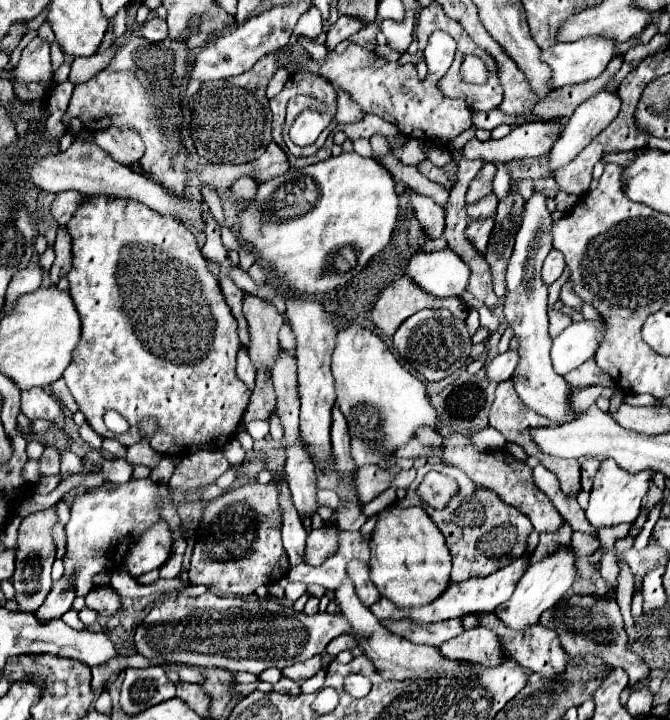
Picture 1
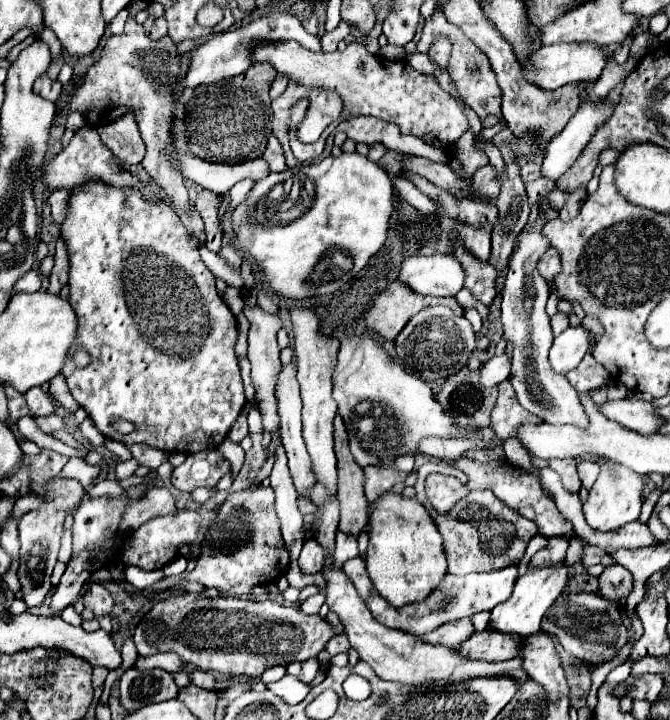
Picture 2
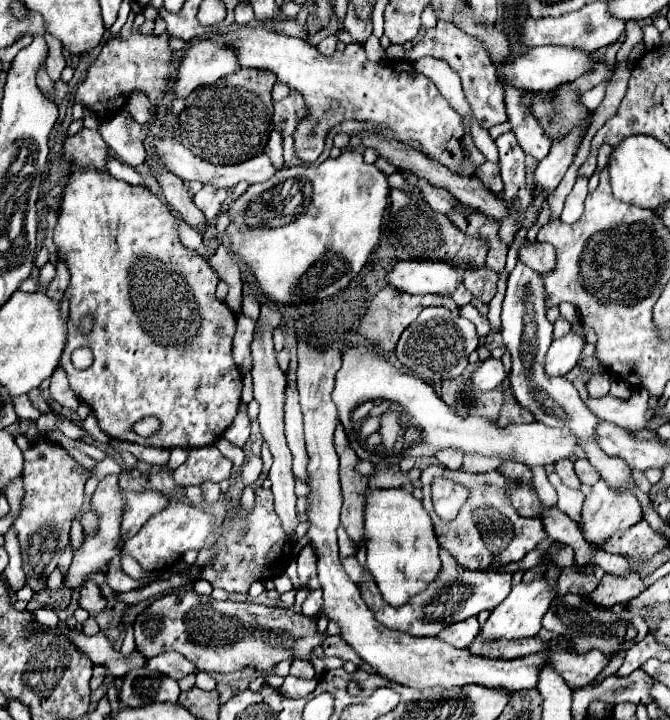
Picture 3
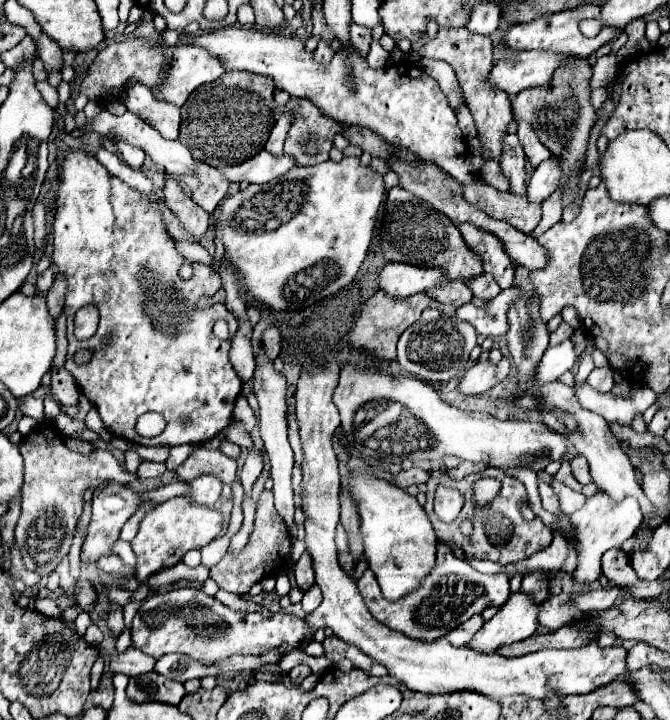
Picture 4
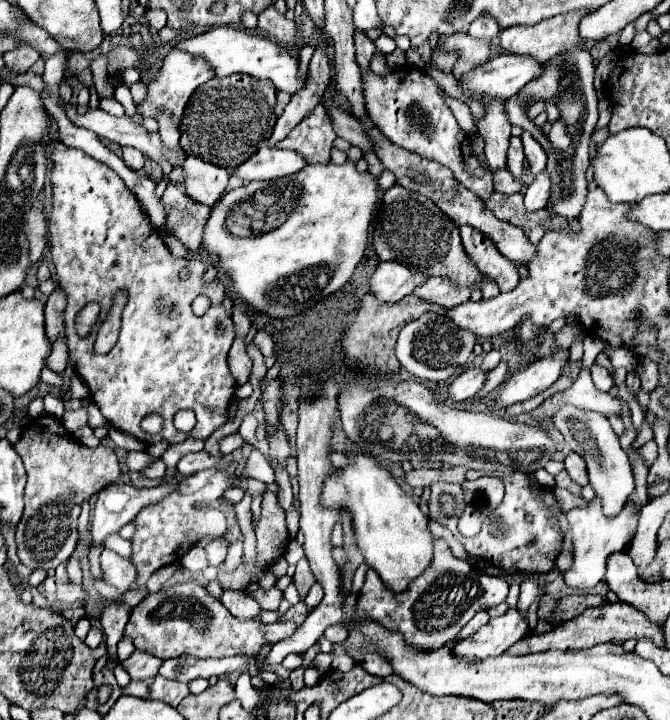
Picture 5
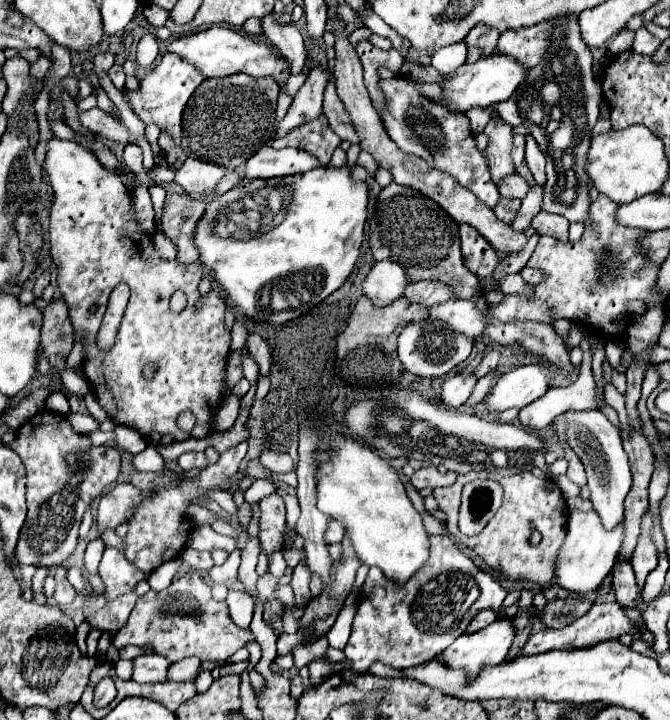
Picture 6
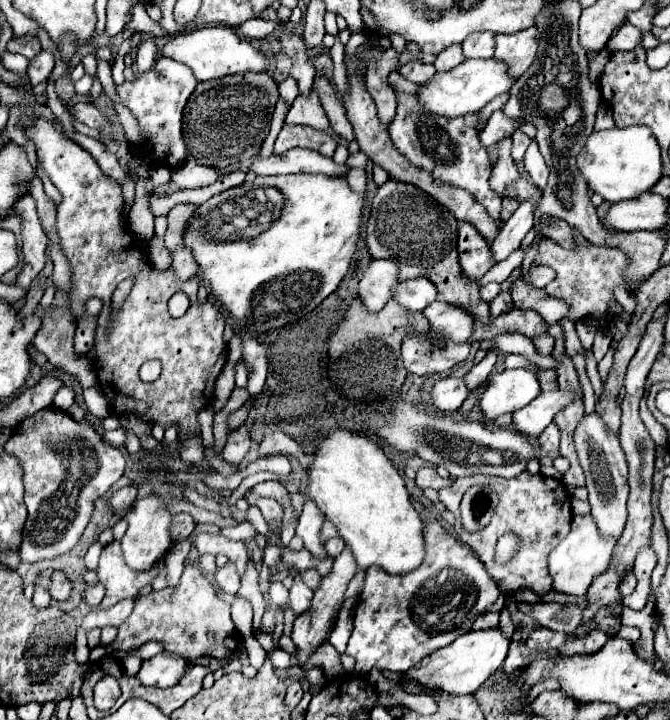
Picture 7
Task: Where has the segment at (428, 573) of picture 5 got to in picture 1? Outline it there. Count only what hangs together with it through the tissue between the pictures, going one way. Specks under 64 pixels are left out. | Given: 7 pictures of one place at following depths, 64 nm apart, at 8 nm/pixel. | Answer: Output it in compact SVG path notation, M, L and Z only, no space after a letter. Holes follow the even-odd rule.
M522 556L522 558L516 558L512 560L512 564L492 572L492 576L486 576L486 578L470 578L470 580L464 580L464 582L450 582L448 590L444 590L442 596L438 596L436 600L432 600L432 604L426 604L424 608L396 608L390 600L384 600L380 598L376 604L372 604L372 614L378 618L378 620L412 620L414 624L418 626L428 626L428 624L434 624L434 622L442 622L442 620L450 620L450 618L462 618L462 616L468 616L468 614L478 614L478 612L492 612L496 606L500 606L502 602L506 602L520 576L524 574L524 570L528 568L528 556Z

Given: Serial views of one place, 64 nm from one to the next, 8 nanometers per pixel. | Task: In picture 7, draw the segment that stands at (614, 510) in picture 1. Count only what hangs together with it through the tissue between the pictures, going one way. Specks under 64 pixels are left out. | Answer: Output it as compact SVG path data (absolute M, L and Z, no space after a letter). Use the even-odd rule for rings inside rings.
M590 514L586 516L574 516L572 518L572 530L570 534L550 552L548 556L548 574L552 576L552 588L562 594L572 596L584 596L588 586L592 584L594 576L602 574L608 568L610 554L616 546L616 540L606 540L600 536L594 520Z

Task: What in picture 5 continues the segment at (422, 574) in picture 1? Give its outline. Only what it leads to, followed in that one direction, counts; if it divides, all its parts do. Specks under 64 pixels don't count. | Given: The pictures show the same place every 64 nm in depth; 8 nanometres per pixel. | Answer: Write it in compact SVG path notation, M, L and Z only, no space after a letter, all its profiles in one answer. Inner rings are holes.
M350 450L346 452L348 466L338 468L324 484L320 504L332 510L348 510L356 534L356 546L374 568L382 582L392 592L404 592L408 584L420 576L432 560L434 536L428 530L428 518L414 504L414 500L396 484L394 476L380 466L372 456Z

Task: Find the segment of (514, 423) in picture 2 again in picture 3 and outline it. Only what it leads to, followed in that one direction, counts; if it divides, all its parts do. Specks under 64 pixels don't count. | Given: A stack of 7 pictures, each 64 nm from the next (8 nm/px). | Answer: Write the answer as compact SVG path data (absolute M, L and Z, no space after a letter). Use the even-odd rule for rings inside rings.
M504 390L504 392L506 392L506 402L500 412L500 420L496 424L506 426L510 422L532 422L532 414L528 410L524 410L508 390Z

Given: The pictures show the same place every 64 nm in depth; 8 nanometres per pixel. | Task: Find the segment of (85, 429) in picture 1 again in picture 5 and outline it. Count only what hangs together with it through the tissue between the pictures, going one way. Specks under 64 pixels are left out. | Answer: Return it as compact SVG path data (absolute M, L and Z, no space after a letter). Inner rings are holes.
M90 400L90 406L88 406L88 424L90 424L90 428L100 428L100 426L106 426L108 424L104 420L104 416L100 414L98 406L92 400Z

